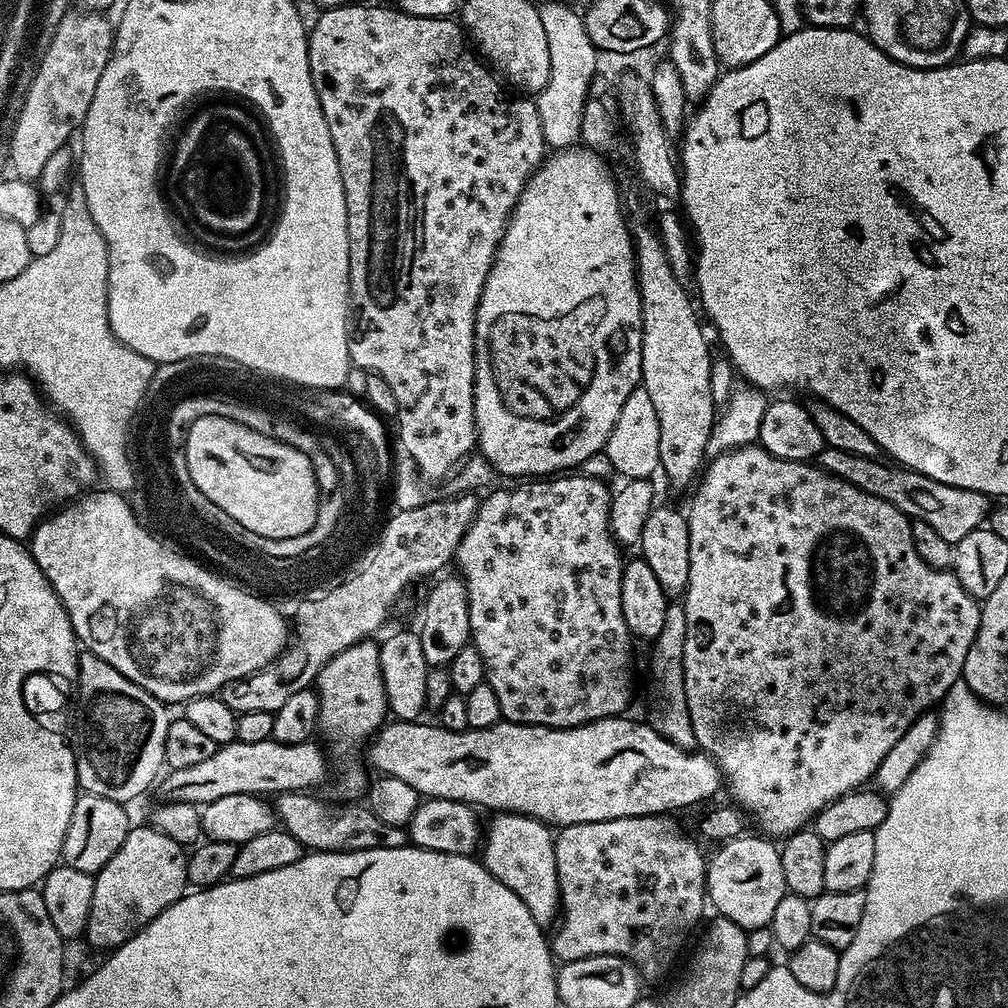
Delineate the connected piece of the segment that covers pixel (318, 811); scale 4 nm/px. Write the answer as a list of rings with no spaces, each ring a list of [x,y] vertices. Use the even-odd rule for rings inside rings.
[[[307,791],[282,792],[275,797],[274,811],[285,832],[290,833],[305,849],[317,852],[353,852],[354,850],[378,850],[402,848],[409,843],[407,827],[386,826],[360,802],[350,802],[341,812],[327,808],[320,800],[314,800]]]

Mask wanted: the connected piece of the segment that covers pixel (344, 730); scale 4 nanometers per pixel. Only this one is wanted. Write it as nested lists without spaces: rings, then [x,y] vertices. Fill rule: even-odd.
[[[369,638],[342,650],[342,654],[334,654],[317,674],[314,691],[318,702],[316,722],[319,734],[324,735],[323,743],[328,743],[340,760],[360,747],[361,751],[384,727],[389,715],[388,699],[382,686],[379,643]]]

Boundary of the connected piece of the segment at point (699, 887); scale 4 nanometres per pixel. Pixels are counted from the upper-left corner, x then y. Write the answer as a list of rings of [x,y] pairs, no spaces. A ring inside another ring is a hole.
[[[671,815],[663,816],[631,816],[630,818],[614,818],[606,822],[586,822],[571,824],[560,828],[555,833],[554,858],[558,870],[558,886],[560,887],[560,913],[555,925],[556,933],[550,936],[550,952],[557,961],[567,962],[581,960],[591,956],[621,956],[635,966],[637,972],[645,981],[656,980],[676,960],[680,947],[688,940],[692,927],[700,920],[700,915],[706,908],[706,856],[700,853],[700,848],[688,836],[680,833]]]

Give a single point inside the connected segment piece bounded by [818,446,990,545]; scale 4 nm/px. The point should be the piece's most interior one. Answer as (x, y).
(952, 512)

